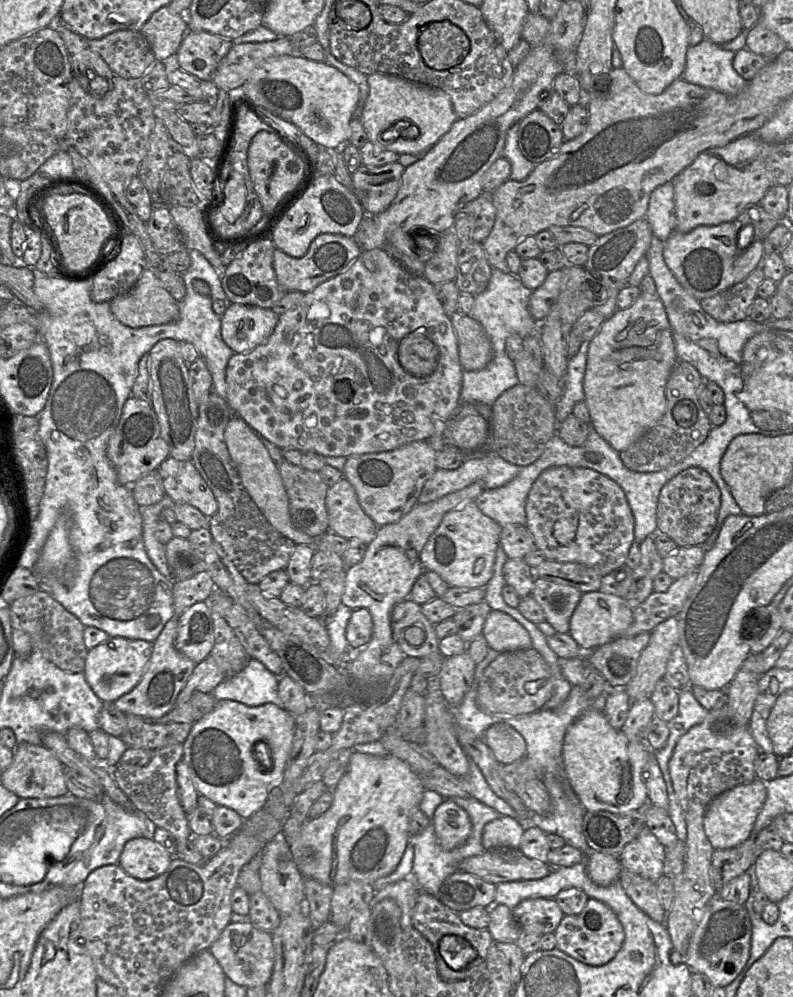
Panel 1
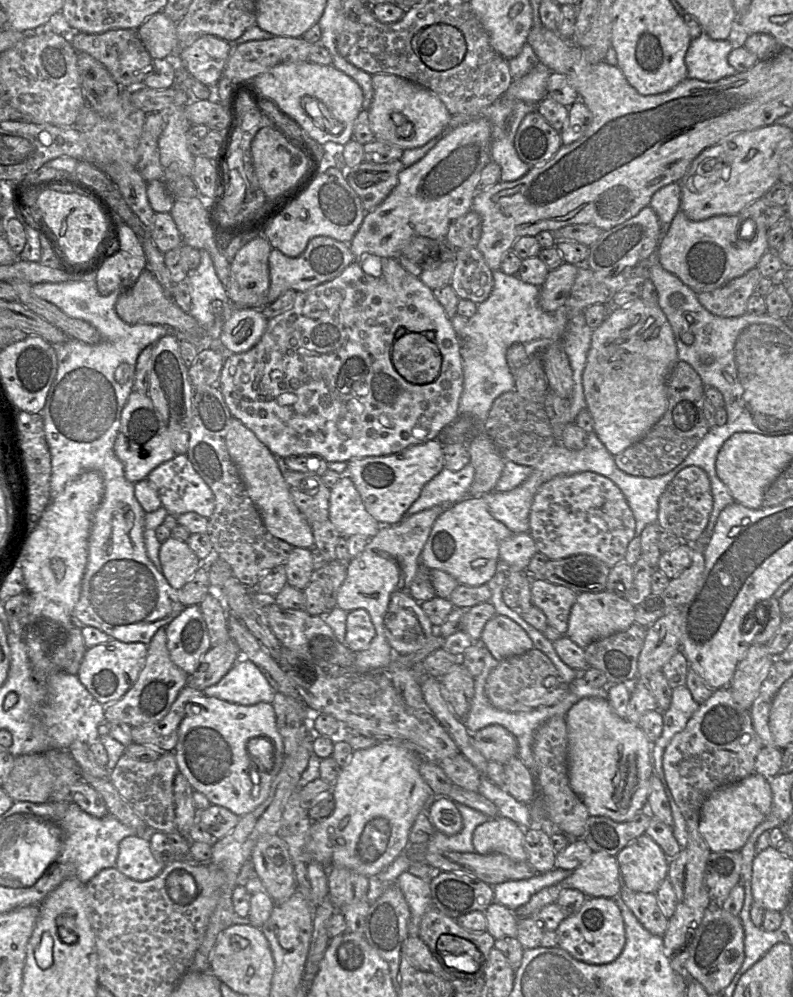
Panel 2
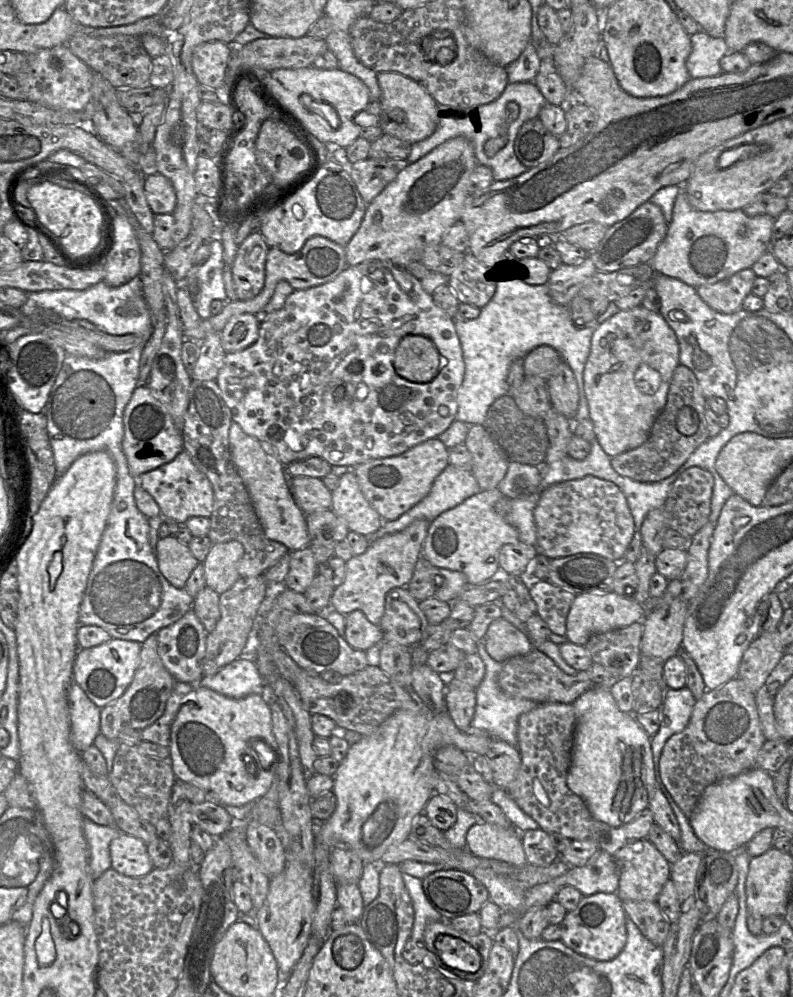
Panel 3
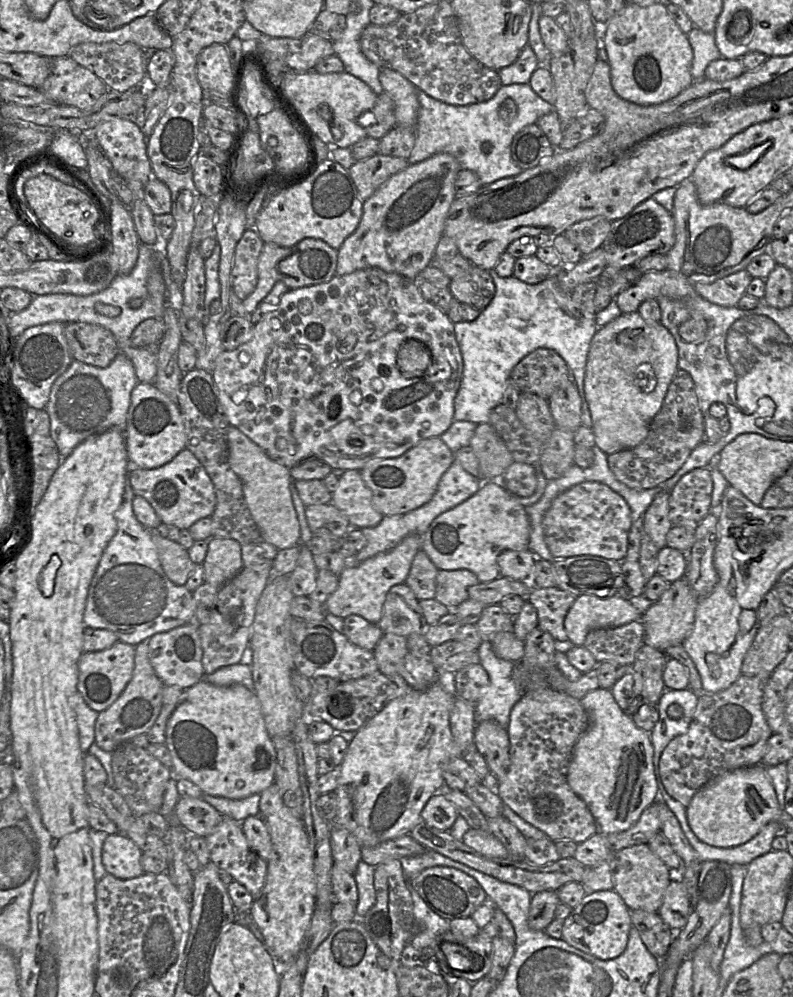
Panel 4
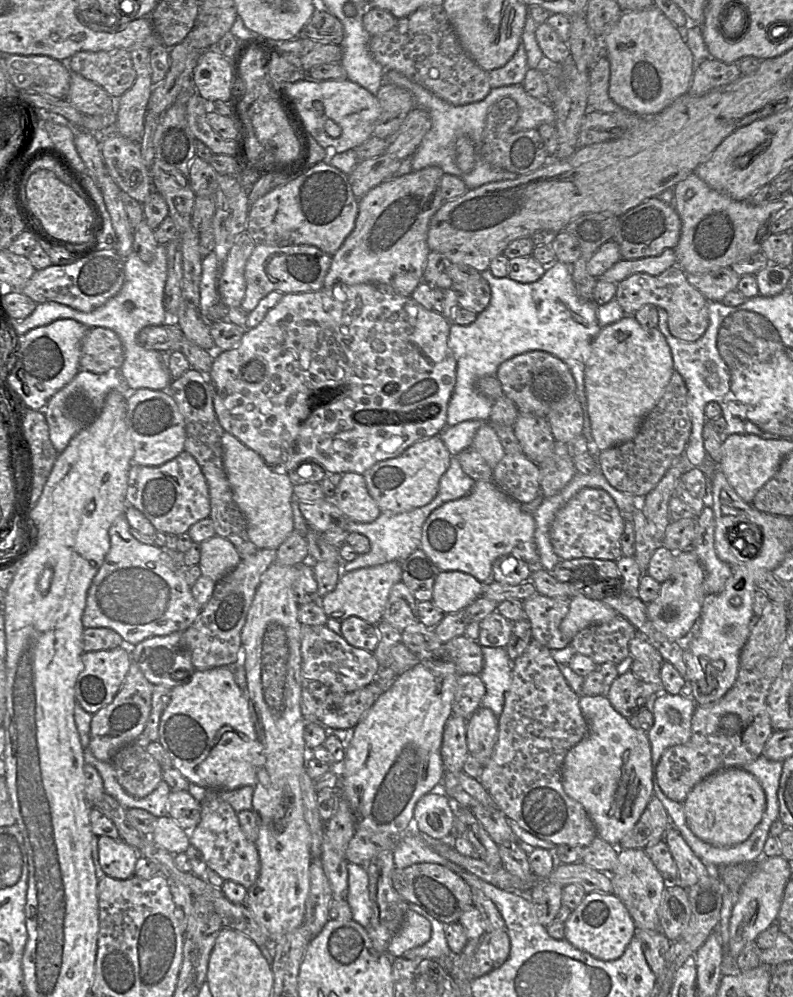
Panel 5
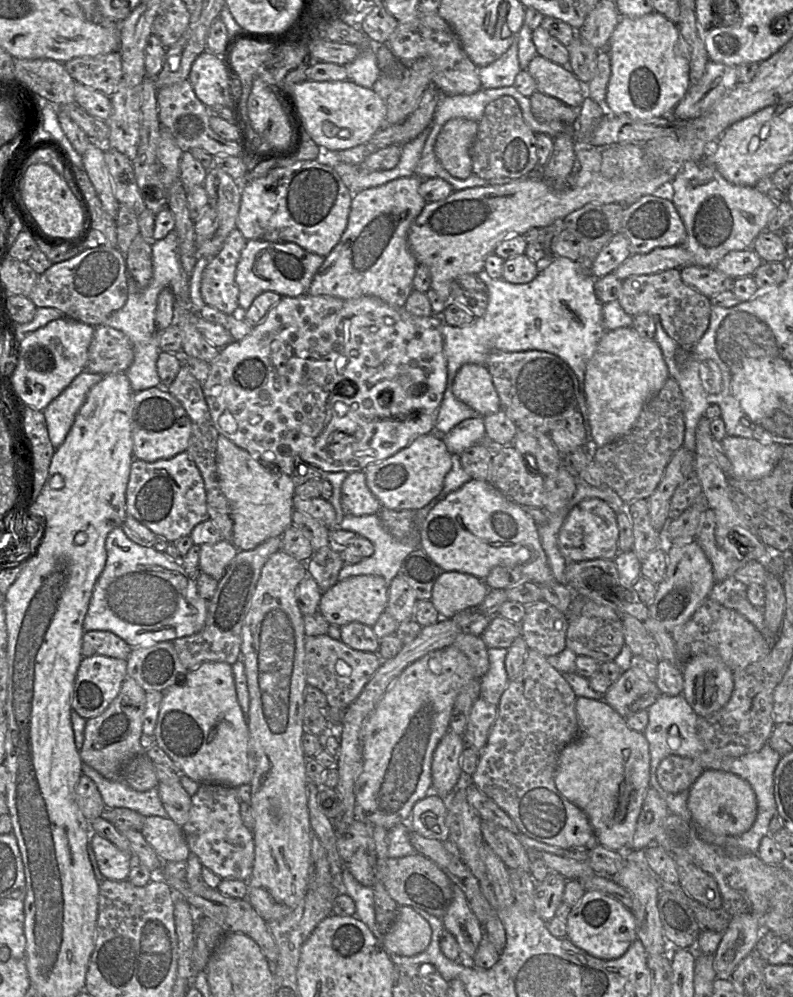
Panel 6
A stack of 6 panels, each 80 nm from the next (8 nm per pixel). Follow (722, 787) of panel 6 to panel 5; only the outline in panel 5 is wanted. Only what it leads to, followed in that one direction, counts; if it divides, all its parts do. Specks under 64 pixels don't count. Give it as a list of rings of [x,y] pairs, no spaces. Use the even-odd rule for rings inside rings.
[[[742,767],[719,770],[700,783],[683,802],[686,822],[692,833],[709,844],[728,847],[745,841],[762,819],[765,792],[757,778]]]

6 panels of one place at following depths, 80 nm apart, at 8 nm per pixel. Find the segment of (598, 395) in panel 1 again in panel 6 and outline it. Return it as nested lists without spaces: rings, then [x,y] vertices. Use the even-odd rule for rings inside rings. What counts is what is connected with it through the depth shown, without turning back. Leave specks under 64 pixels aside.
[[[633,327],[606,331],[587,363],[584,381],[589,424],[597,448],[626,435],[634,426],[646,403],[661,390],[668,378],[667,365],[654,338],[641,337]]]

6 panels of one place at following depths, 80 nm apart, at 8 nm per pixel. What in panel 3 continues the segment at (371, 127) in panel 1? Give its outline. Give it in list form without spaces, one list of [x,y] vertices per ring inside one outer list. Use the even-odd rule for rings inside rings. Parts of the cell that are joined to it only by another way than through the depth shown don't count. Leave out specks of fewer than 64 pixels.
[[[396,72],[377,73],[377,81],[381,89],[380,127],[383,134],[390,135],[410,145],[431,136],[439,123],[438,103],[417,82]],[[400,109],[404,113],[404,121],[399,123],[389,119],[389,112]]]

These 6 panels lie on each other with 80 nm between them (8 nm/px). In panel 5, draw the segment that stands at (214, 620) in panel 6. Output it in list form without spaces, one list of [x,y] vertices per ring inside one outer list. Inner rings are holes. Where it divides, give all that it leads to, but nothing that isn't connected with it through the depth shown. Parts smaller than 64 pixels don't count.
[[[259,549],[216,583],[213,594],[194,623],[182,632],[195,670],[234,666],[241,648],[241,633],[263,573],[276,562],[276,549]]]

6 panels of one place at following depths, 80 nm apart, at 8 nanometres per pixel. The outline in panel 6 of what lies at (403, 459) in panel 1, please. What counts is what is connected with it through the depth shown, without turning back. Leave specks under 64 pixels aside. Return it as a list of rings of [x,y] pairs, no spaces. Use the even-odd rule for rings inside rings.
[[[436,433],[421,435],[391,457],[374,462],[363,470],[367,484],[382,507],[391,510],[419,510],[435,499],[444,487],[444,480],[452,468],[453,455],[442,436]]]

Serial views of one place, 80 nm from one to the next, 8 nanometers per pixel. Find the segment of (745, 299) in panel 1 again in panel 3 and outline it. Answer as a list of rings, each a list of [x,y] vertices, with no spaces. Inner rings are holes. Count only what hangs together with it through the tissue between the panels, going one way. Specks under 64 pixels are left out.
[[[747,268],[714,284],[701,285],[696,290],[713,310],[733,314],[742,309],[743,301],[751,293],[756,277],[755,272]]]

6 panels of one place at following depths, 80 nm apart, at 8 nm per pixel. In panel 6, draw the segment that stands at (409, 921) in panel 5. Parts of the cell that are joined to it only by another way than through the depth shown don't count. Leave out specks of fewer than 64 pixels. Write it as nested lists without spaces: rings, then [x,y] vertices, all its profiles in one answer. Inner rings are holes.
[[[399,906],[396,917],[384,935],[387,953],[411,957],[422,953],[431,942],[432,929],[426,919],[409,906]]]

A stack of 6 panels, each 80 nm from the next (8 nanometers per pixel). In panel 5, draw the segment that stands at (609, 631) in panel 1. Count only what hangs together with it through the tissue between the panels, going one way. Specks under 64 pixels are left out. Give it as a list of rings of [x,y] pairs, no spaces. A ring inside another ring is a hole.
[[[575,596],[570,599],[569,610],[560,624],[562,634],[569,640],[569,645],[574,636],[582,629],[590,626],[608,622],[617,616],[617,612],[598,599],[590,599],[584,596]]]

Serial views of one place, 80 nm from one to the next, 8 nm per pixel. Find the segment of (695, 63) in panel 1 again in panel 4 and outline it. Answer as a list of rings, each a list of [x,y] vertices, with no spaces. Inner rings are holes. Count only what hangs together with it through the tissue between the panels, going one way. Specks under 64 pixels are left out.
[[[694,26],[687,38],[693,51],[691,74],[694,81],[704,78],[708,64],[721,58],[713,33],[707,33]]]

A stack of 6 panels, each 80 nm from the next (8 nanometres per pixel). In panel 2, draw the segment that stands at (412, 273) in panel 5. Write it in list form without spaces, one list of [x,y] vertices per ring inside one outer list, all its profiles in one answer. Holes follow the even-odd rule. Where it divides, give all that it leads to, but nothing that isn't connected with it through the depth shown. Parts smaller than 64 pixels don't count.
[[[475,118],[446,133],[422,159],[399,173],[397,185],[379,206],[366,212],[361,226],[349,243],[355,260],[368,254],[398,259],[411,237],[445,239],[451,224],[471,210],[473,198],[478,193],[476,186],[481,171],[491,162],[490,148],[491,125],[485,118]]]

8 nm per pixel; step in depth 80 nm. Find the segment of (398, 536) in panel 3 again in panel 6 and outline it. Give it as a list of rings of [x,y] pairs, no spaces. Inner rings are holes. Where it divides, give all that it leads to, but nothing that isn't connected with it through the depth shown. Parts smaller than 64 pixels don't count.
[[[358,575],[338,581],[328,591],[323,592],[319,611],[329,622],[343,626],[351,622],[359,622],[373,627],[381,614],[386,610],[389,596],[389,586],[382,576]]]

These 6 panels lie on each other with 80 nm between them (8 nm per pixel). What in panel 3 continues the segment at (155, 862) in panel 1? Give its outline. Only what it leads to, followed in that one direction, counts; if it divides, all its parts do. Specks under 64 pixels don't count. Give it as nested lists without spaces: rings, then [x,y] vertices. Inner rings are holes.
[[[120,834],[109,846],[111,867],[129,877],[143,877],[154,866],[149,858],[147,845],[139,838]]]

